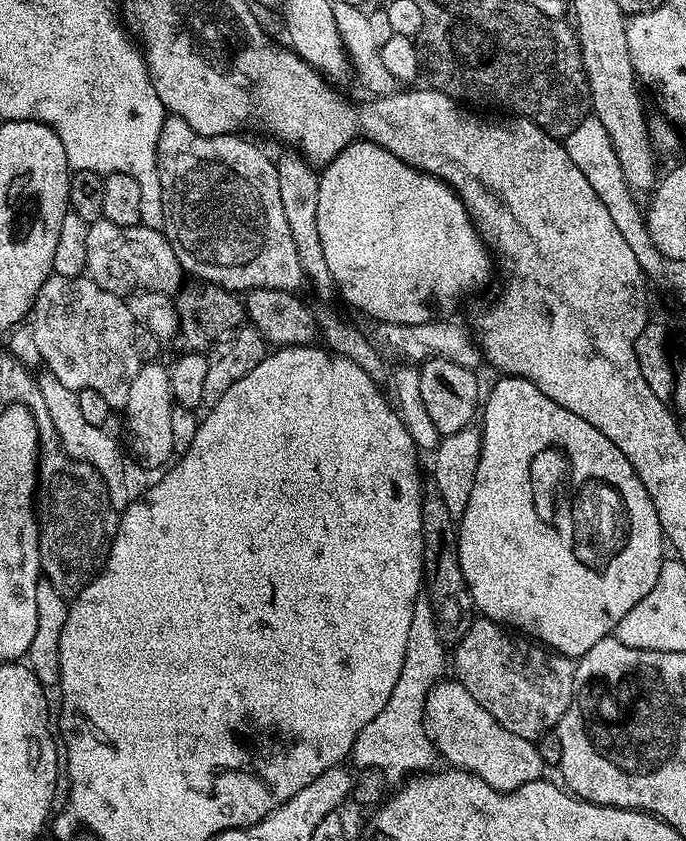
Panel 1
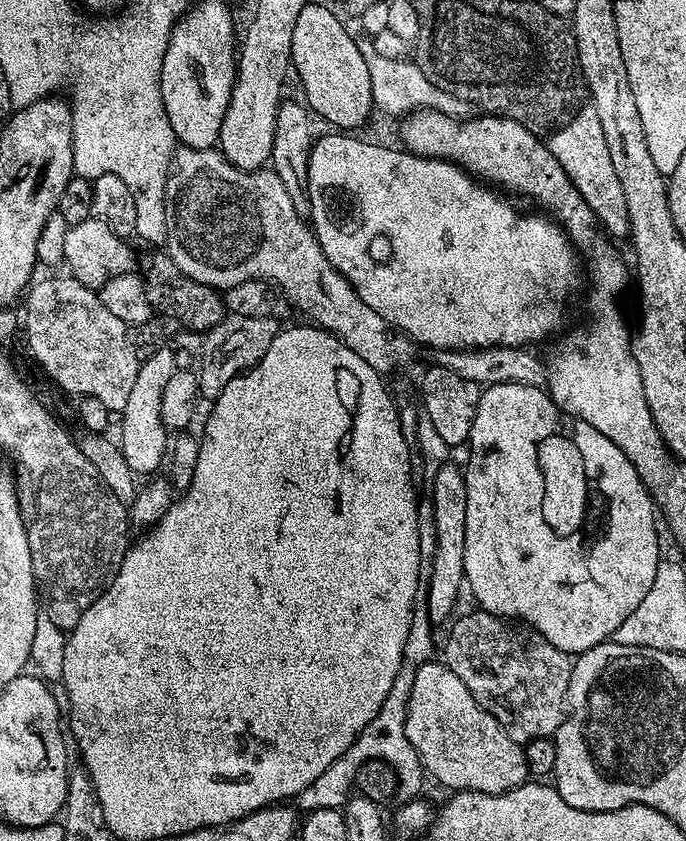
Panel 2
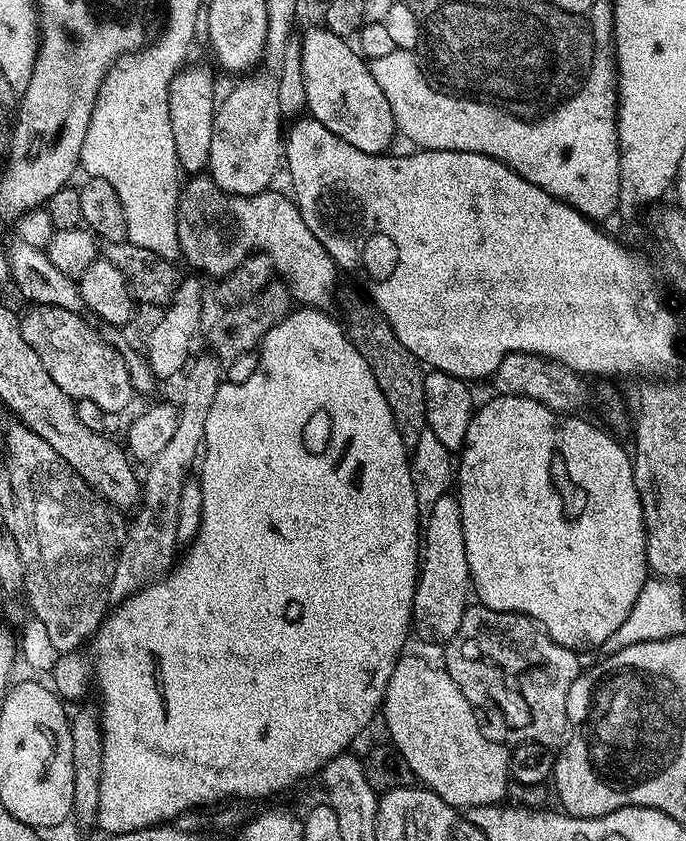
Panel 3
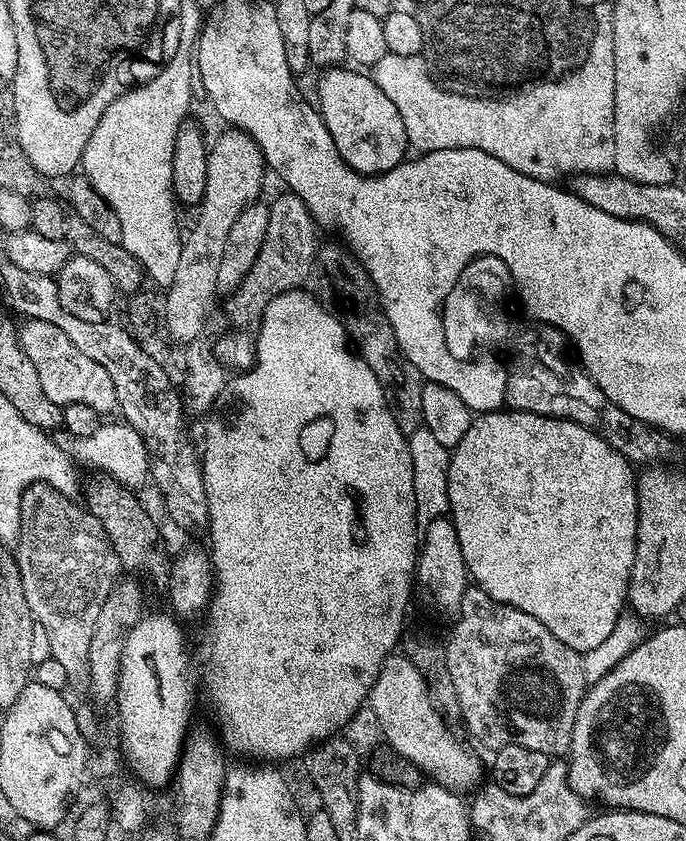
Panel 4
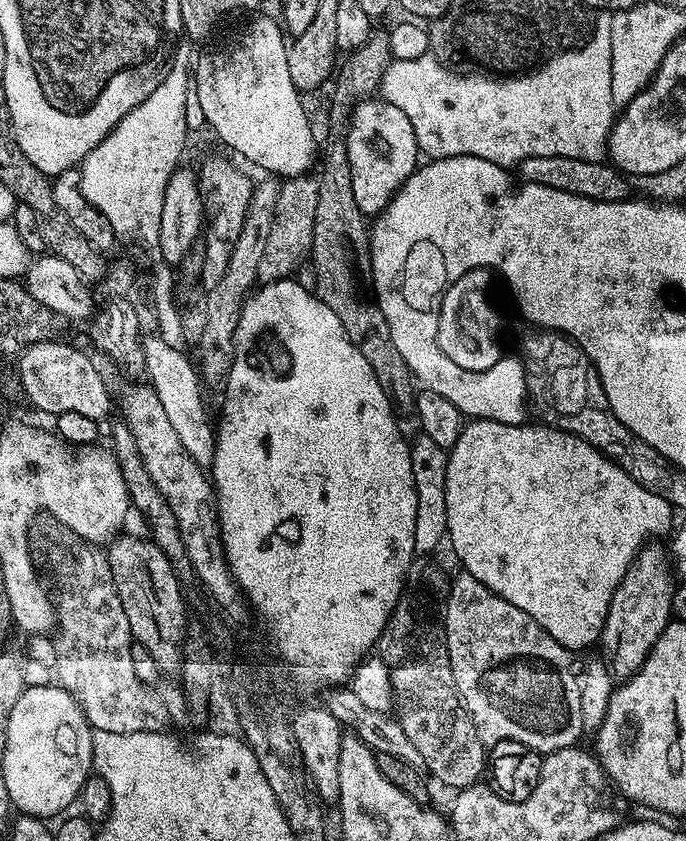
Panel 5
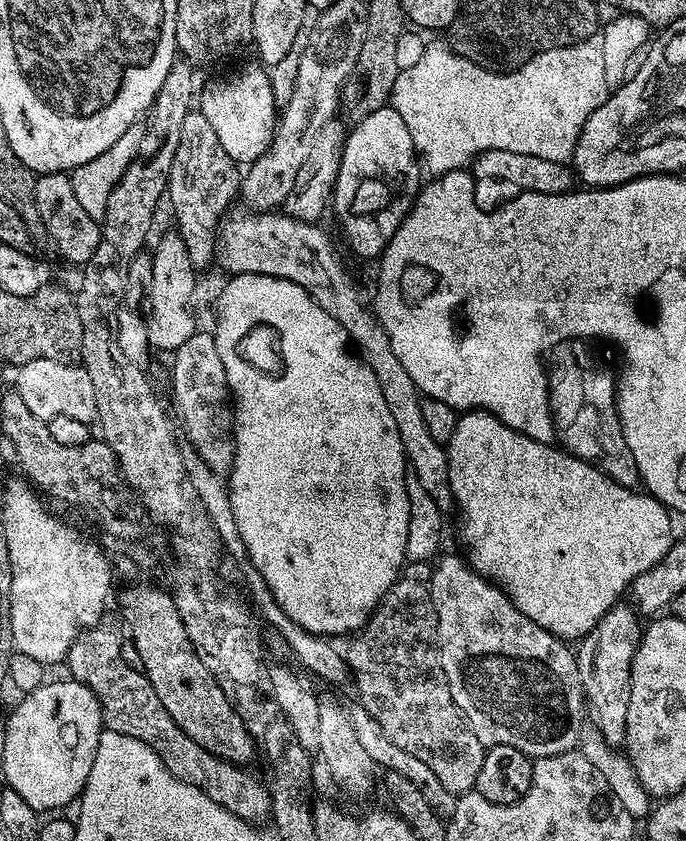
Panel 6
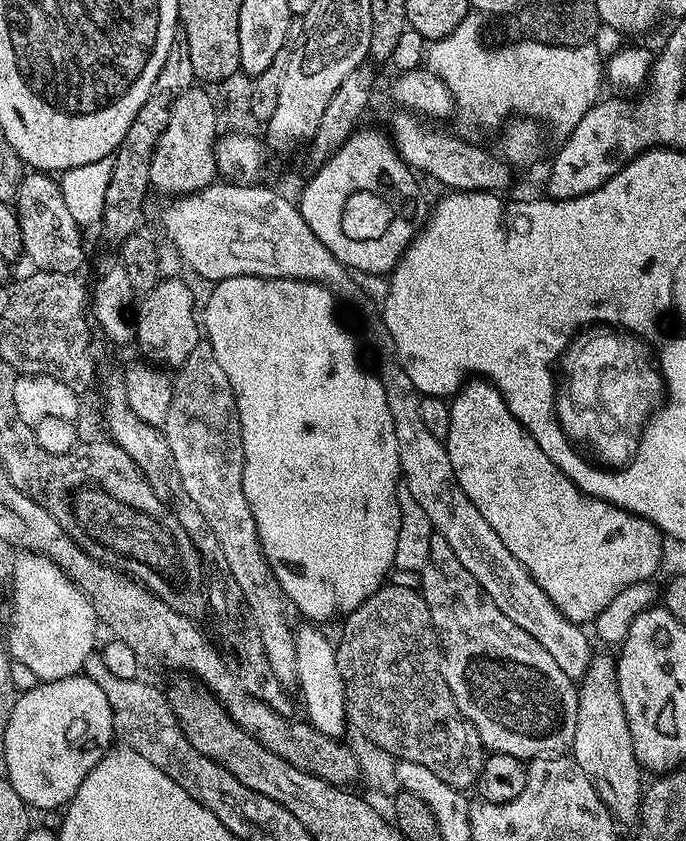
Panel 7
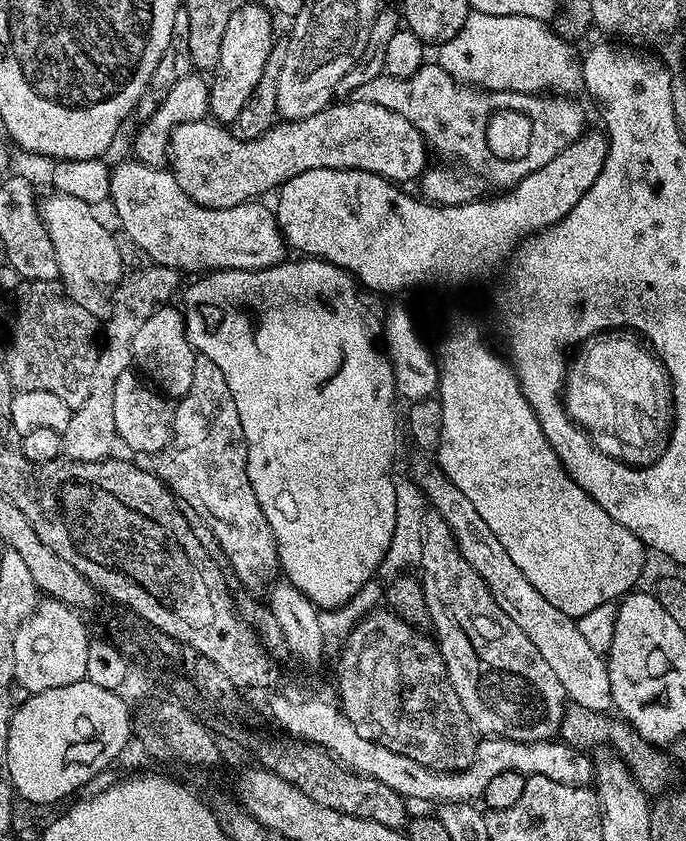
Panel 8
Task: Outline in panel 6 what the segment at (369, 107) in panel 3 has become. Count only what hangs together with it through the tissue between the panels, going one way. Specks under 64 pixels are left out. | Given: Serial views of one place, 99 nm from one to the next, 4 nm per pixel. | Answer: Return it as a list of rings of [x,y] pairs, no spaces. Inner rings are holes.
[[[377,106],[374,111],[351,125],[344,138],[344,153],[336,175],[336,186],[332,190],[330,208],[331,211],[336,211],[336,216],[358,255],[376,258],[383,253],[384,247],[390,238],[394,238],[398,226],[402,226],[416,201],[416,194],[422,187],[420,172],[422,173],[422,168],[418,163],[416,147],[410,138],[410,130],[406,130],[402,114],[395,112],[391,106]]]

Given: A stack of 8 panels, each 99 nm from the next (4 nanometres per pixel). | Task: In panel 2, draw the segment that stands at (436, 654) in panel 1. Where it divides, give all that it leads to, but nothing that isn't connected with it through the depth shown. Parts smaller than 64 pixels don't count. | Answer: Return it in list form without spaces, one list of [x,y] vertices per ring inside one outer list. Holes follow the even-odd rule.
[[[430,496],[422,502],[422,516],[428,523],[422,522],[419,526],[419,562],[418,562],[418,587],[415,591],[415,606],[412,608],[412,620],[410,631],[403,646],[403,661],[400,663],[398,674],[394,678],[390,694],[383,703],[382,710],[362,730],[362,734],[351,744],[346,754],[335,760],[325,773],[321,774],[318,781],[320,788],[320,800],[318,806],[322,809],[341,809],[347,804],[356,781],[358,770],[368,761],[384,761],[394,769],[399,780],[396,787],[395,801],[408,803],[415,799],[421,792],[426,771],[414,746],[410,744],[406,732],[405,722],[407,718],[407,706],[417,670],[421,665],[433,659],[434,652],[434,625],[429,618],[428,596],[431,575],[434,574],[434,551],[437,539],[435,537],[435,525],[431,520],[434,518],[433,500]]]

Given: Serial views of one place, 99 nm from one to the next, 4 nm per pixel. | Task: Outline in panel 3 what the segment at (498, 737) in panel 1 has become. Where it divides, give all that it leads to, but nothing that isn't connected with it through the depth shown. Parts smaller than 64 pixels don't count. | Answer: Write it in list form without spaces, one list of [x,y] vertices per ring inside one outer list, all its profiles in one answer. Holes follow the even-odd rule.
[[[401,655],[395,664],[381,705],[382,720],[384,716],[391,745],[402,754],[417,779],[452,808],[467,810],[501,803],[512,780],[509,774],[509,749],[501,741],[485,735],[475,708],[450,678],[447,669],[429,664],[420,656],[408,655]]]

